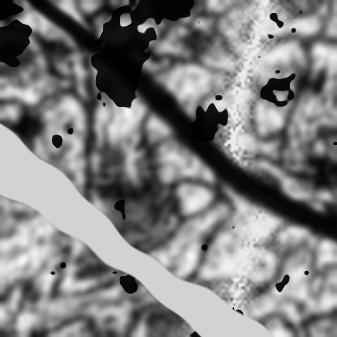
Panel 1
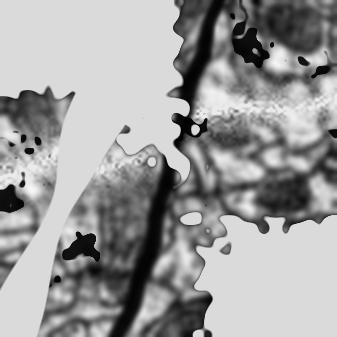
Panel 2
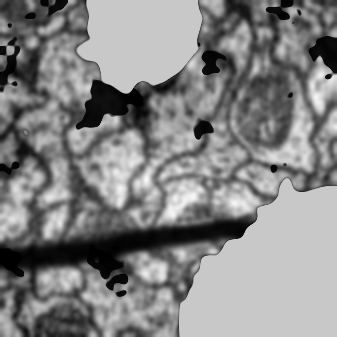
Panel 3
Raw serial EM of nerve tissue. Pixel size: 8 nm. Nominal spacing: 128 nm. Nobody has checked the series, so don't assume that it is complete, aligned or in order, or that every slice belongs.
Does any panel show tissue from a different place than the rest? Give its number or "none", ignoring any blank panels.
none

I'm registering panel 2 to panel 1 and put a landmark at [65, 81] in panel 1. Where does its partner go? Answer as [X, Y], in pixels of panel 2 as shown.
[8, 107]

